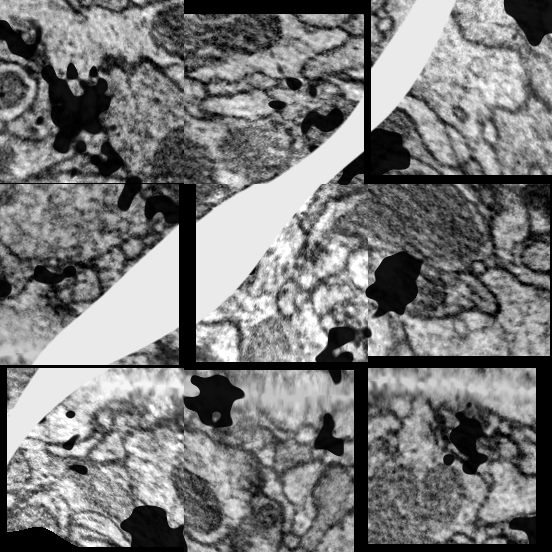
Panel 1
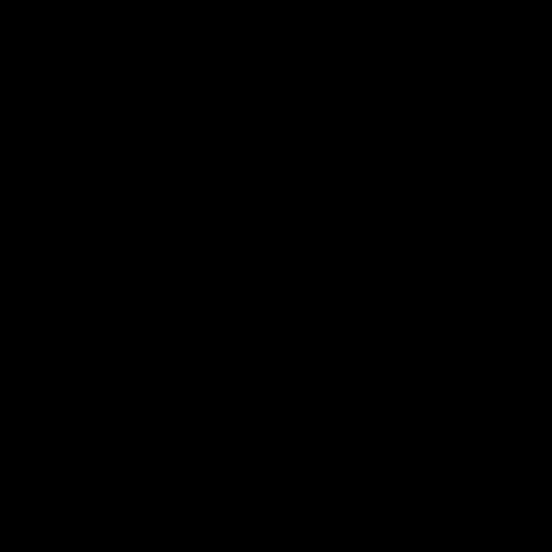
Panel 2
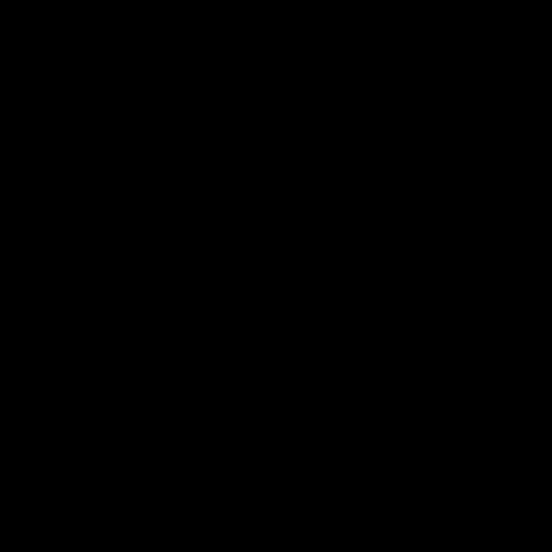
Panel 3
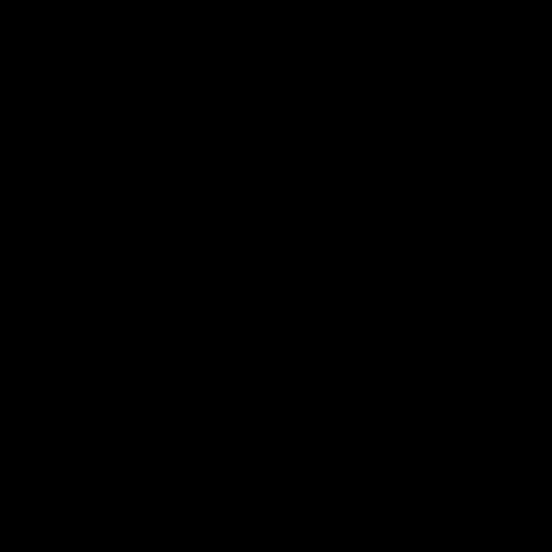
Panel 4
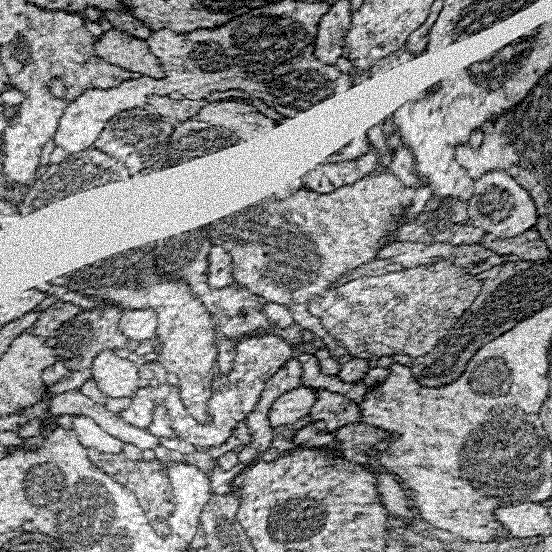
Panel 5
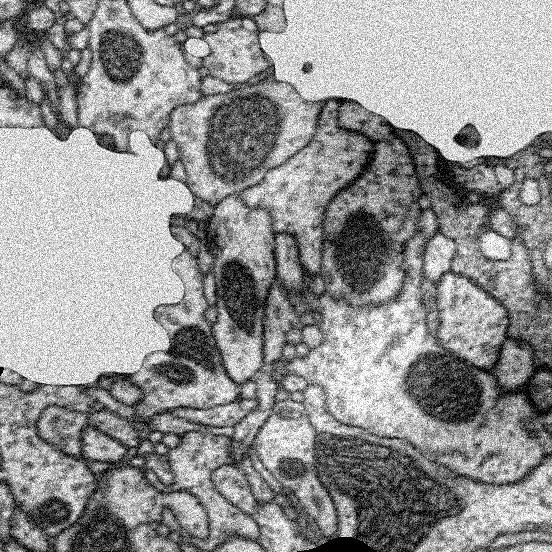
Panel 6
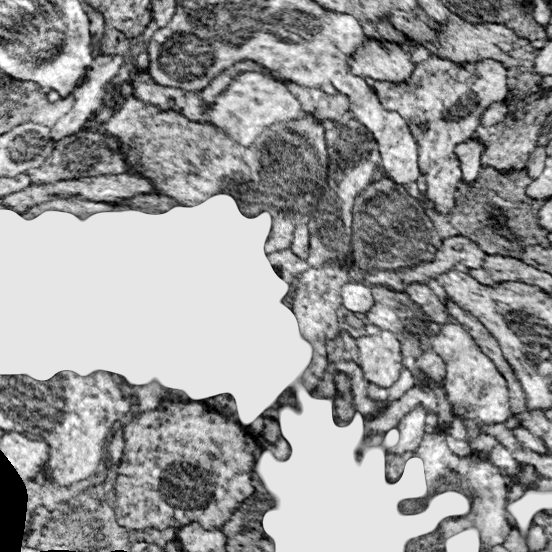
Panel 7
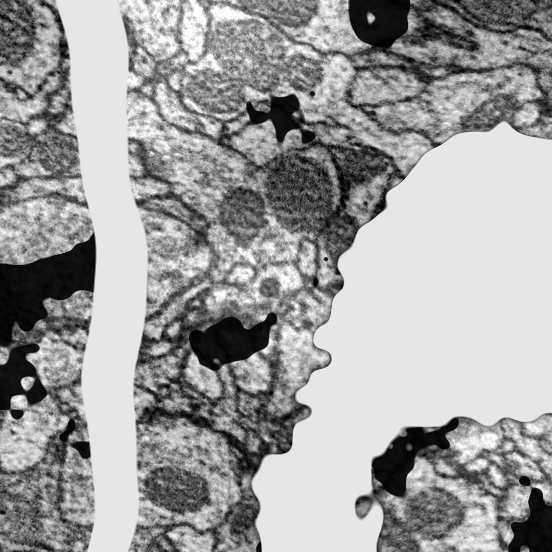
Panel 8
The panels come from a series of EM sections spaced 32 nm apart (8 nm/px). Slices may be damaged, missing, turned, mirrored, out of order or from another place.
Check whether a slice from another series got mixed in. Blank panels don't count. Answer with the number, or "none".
6

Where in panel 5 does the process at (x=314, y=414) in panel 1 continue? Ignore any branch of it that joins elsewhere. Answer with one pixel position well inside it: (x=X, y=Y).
(x=159, y=427)

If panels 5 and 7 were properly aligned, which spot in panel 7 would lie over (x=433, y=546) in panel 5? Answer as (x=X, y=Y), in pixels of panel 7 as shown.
(x=86, y=501)

